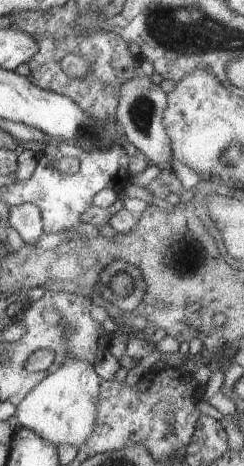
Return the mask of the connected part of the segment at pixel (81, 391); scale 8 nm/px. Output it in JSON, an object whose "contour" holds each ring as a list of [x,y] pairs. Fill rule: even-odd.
{"contour":[[[67,359],[43,381],[40,381],[17,406],[18,425],[34,431],[44,441],[56,445],[72,445],[79,449],[92,435],[96,425],[96,403],[103,381],[96,375],[92,364],[84,359]]]}

